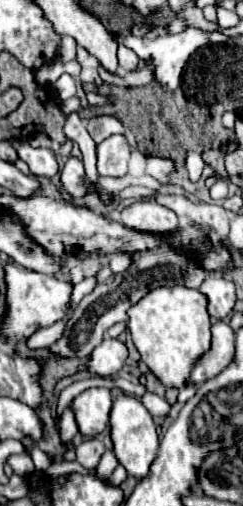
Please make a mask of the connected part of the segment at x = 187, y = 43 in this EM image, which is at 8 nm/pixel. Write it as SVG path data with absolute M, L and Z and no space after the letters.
M185 29L183 33L177 33L177 35L165 35L165 37L157 37L157 39L143 39L143 37L123 37L121 39L129 49L133 49L137 53L139 59L143 59L145 63L149 63L153 67L153 75L155 75L155 81L165 87L167 91L175 91L181 83L181 71L187 63L187 59L199 49L203 47L205 43L213 41L213 43L225 43L227 37L213 31L213 33L203 33L199 29Z

